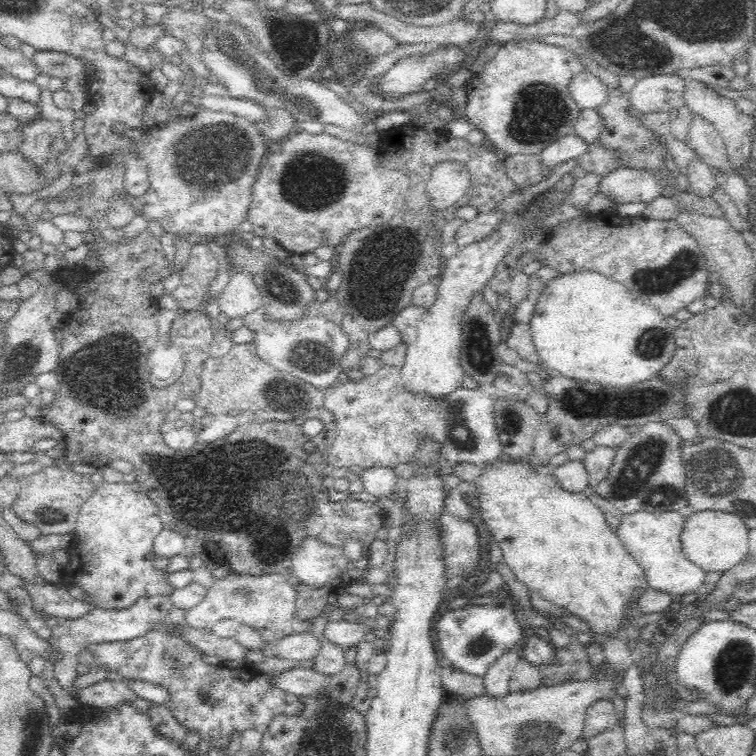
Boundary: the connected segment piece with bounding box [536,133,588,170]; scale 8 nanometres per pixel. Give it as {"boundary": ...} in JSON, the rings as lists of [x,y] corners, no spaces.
{"boundary":[[[564,134],[558,140],[552,140],[546,144],[538,155],[539,164],[550,170],[568,162],[569,160],[578,160],[581,154],[588,149],[588,145],[574,134]]]}

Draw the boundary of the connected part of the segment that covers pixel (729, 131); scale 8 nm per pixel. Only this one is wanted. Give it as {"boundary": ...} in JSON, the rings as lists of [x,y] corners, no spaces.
{"boundary":[[[694,80],[688,83],[686,92],[684,92],[684,103],[694,115],[704,118],[704,120],[707,120],[716,127],[716,130],[725,142],[727,153],[734,168],[742,164],[744,159],[750,157],[754,116],[741,116],[741,112],[736,109],[733,100],[728,100],[720,96],[720,94],[717,94],[713,89],[709,89],[704,83]]]}

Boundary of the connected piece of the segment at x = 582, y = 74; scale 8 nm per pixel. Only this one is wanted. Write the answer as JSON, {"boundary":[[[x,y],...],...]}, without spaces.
{"boundary":[[[586,70],[575,73],[568,83],[568,91],[579,109],[596,109],[605,100],[605,86]]]}

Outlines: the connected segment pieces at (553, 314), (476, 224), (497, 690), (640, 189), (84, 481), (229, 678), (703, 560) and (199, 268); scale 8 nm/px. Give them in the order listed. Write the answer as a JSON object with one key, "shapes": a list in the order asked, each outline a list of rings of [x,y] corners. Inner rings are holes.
{"shapes":[[[[596,269],[555,271],[554,276],[546,280],[544,286],[540,286],[534,307],[528,326],[540,364],[574,380],[595,382],[600,386],[630,386],[648,378],[655,378],[655,374],[674,350],[675,328],[668,325],[656,308],[644,302],[628,287],[604,276]]],[[[497,210],[487,213],[476,213],[472,218],[466,220],[464,224],[458,226],[458,230],[454,236],[454,243],[459,248],[484,238],[488,232],[492,232],[496,228],[496,224],[504,218],[504,213]]],[[[506,652],[504,656],[498,658],[495,664],[488,669],[482,677],[482,694],[476,697],[488,697],[499,699],[508,696],[511,692],[509,682],[514,672],[515,666],[521,660],[519,652]]],[[[620,167],[612,170],[601,178],[600,183],[596,186],[594,194],[606,195],[612,204],[626,204],[626,202],[652,202],[655,198],[660,197],[661,182],[651,176],[650,172],[644,170],[633,170],[632,168]]],[[[47,466],[40,472],[20,478],[20,492],[16,501],[12,504],[12,511],[24,522],[36,526],[41,535],[58,535],[74,533],[75,523],[80,513],[83,502],[88,500],[89,491],[92,490],[93,482],[90,482],[88,475],[74,473],[70,468],[62,469],[59,466]],[[54,510],[64,516],[60,522],[46,522],[44,512]]],[[[162,628],[148,630],[142,636],[134,636],[129,640],[98,644],[98,646],[90,647],[89,650],[98,659],[98,662],[104,663],[110,671],[117,671],[121,679],[129,682],[146,680],[171,690],[172,700],[171,705],[168,707],[181,726],[184,726],[186,730],[188,728],[196,728],[199,730],[201,738],[211,735],[216,738],[218,747],[224,747],[229,744],[229,733],[233,729],[242,733],[248,726],[253,726],[263,733],[272,716],[276,716],[276,714],[292,714],[294,710],[300,708],[298,697],[285,693],[282,689],[276,689],[274,685],[270,685],[268,683],[268,675],[260,674],[250,668],[249,665],[242,668],[229,669],[221,665],[206,664],[201,660],[199,652],[185,644],[172,631],[166,632]]],[[[706,510],[692,514],[686,520],[682,532],[682,549],[686,557],[704,571],[715,571],[722,574],[724,571],[737,566],[740,561],[748,557],[749,529],[735,513],[726,511]]],[[[204,242],[191,248],[189,261],[180,272],[180,284],[170,293],[178,302],[180,312],[203,309],[209,292],[210,283],[218,274],[218,261]]]]}

